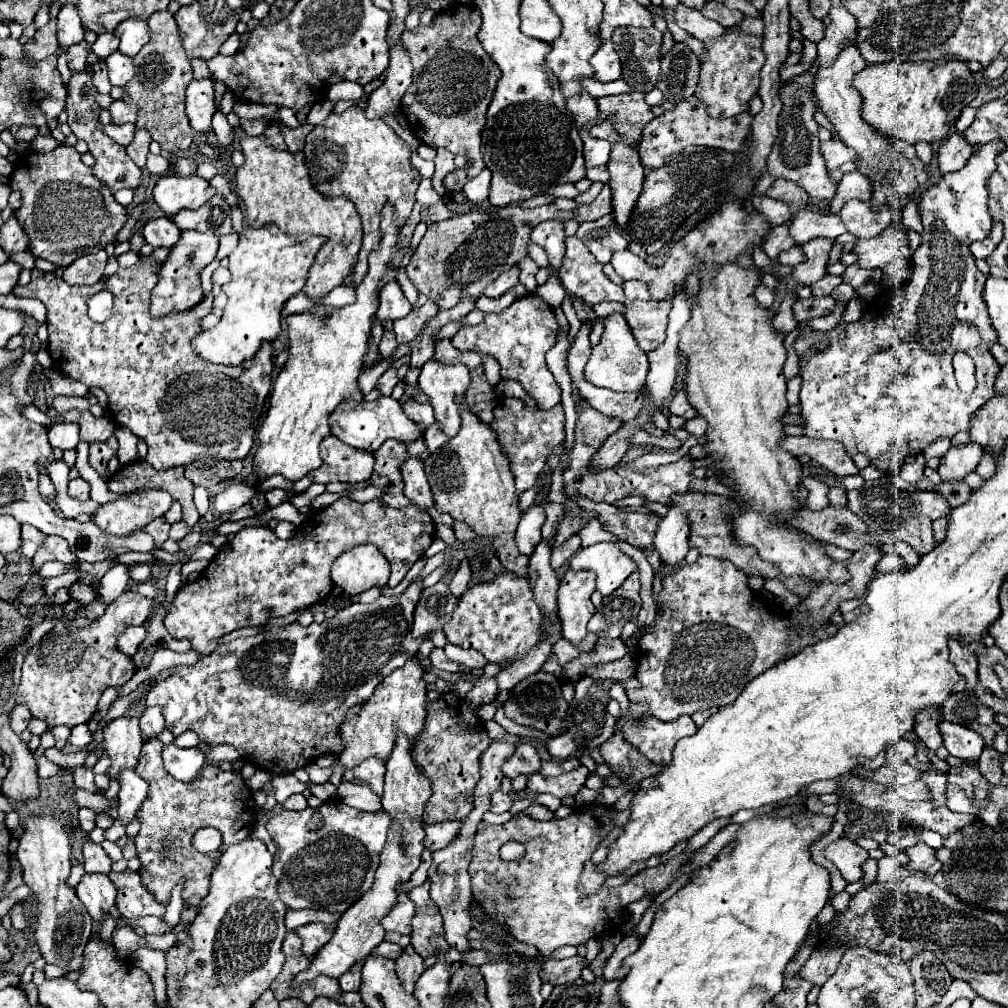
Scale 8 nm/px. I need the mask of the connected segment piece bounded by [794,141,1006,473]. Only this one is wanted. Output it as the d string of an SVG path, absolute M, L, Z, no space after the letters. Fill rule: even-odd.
M1002 141L984 143L960 171L942 175L936 185L930 185L922 193L918 201L918 213L924 231L920 235L920 245L912 255L912 277L904 289L906 299L898 313L894 311L888 321L884 319L880 323L880 313L872 313L870 309L854 323L838 323L832 331L810 331L796 339L794 349L800 357L800 375L804 379L800 403L808 437L840 441L848 455L862 453L870 459L872 467L884 473L894 473L902 469L908 455L920 455L930 443L942 437L952 439L958 431L968 433L974 411L978 411L978 407L990 399L990 391L994 391L994 381L1000 371L1000 365L990 353L990 345L996 343L998 337L990 327L990 317L982 301L986 277L978 271L974 257L970 255L970 245L974 241L986 239L992 229L992 217L986 207L986 181L996 171L996 155L1000 149L1006 149ZM818 339L830 341L826 353L816 355L810 351L812 343ZM958 351L964 351L974 359L978 387L972 393L962 393L956 385L952 357Z

